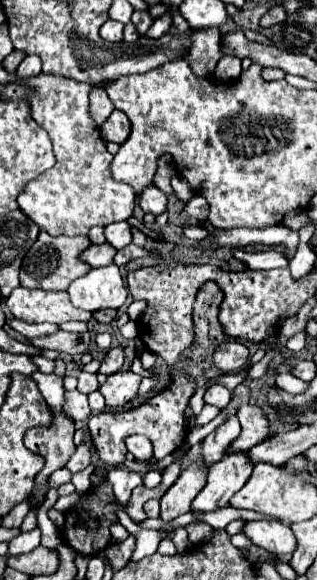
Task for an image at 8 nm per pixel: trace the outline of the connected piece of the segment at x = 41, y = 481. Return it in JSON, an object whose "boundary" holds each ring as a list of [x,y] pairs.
{"boundary":[[[54,412],[54,424],[50,428],[30,428],[24,436],[24,444],[46,458],[46,466],[42,468],[42,472],[36,476],[36,486],[32,490],[34,496],[34,504],[42,504],[44,496],[46,496],[46,480],[48,476],[58,470],[64,468],[68,458],[72,456],[72,452],[76,450],[72,436],[74,436],[74,422],[70,422],[68,418],[64,418],[62,414]]]}

